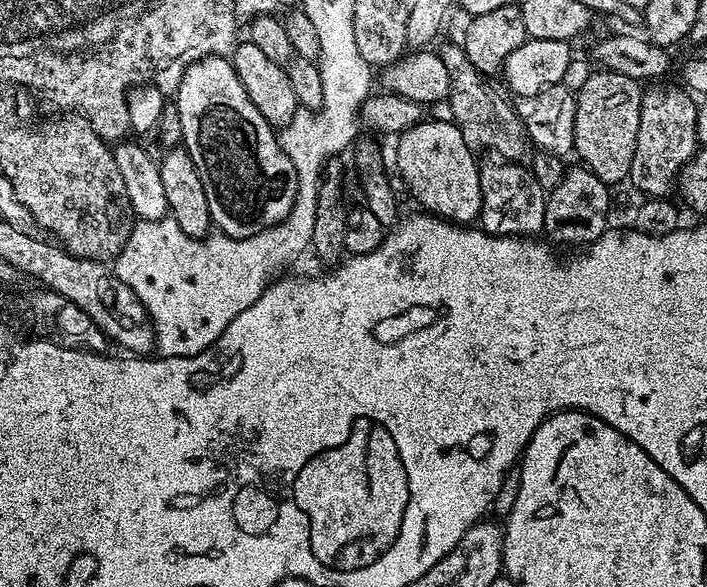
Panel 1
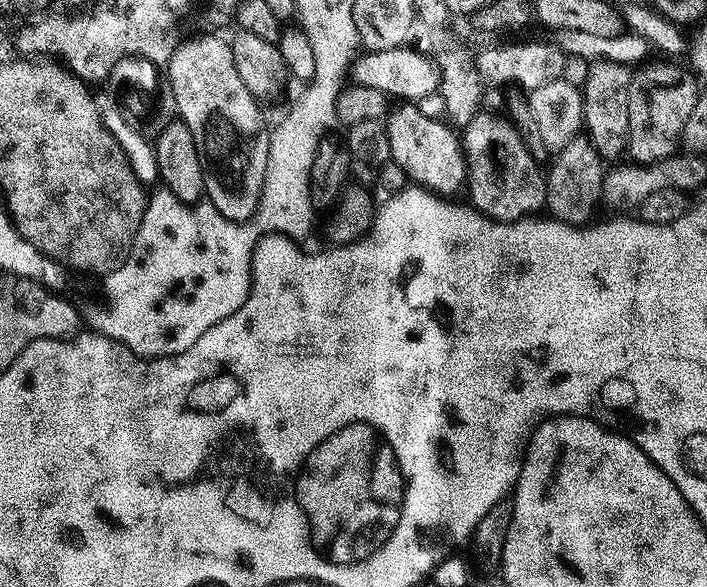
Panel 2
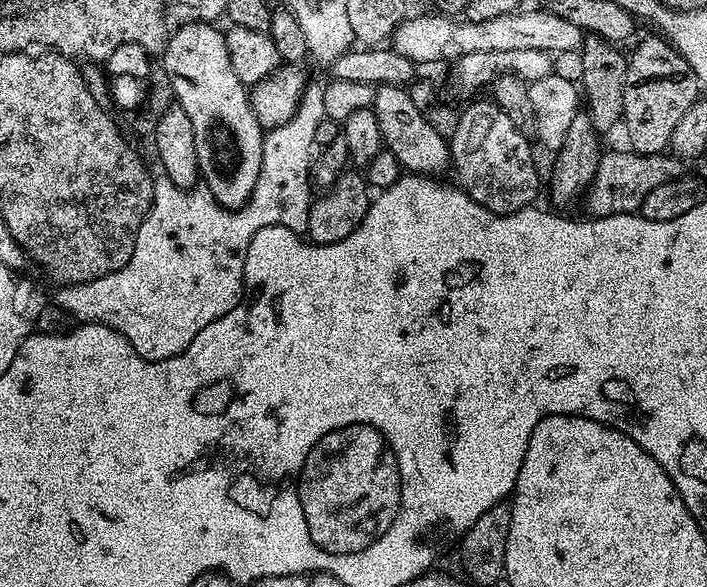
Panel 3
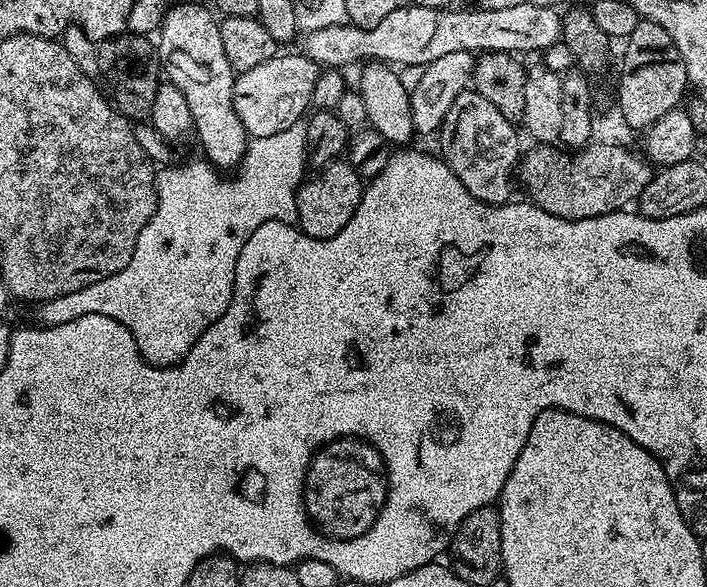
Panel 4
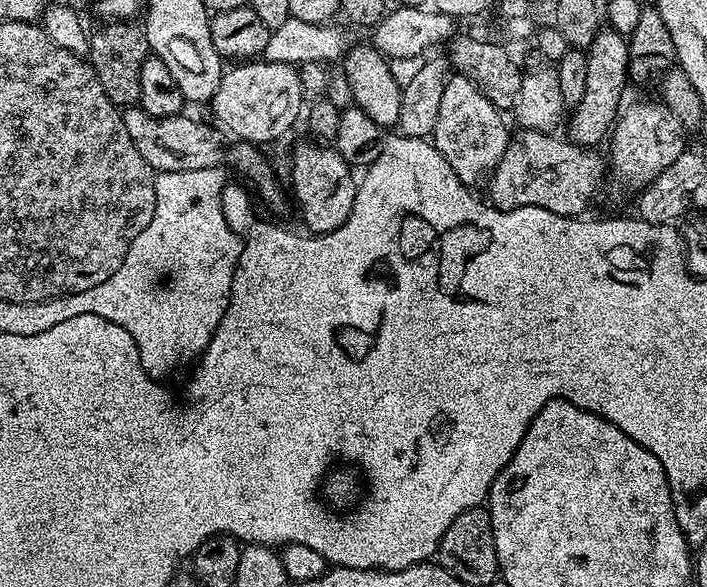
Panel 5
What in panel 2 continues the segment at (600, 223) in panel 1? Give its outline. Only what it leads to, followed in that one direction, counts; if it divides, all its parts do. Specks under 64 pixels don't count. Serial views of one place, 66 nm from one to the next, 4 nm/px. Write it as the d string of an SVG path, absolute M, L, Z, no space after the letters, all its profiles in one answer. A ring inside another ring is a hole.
M587 135L574 137L560 152L551 157L546 168L546 212L553 220L564 224L587 226L593 223L596 207L604 199L603 184L606 162L600 157Z

